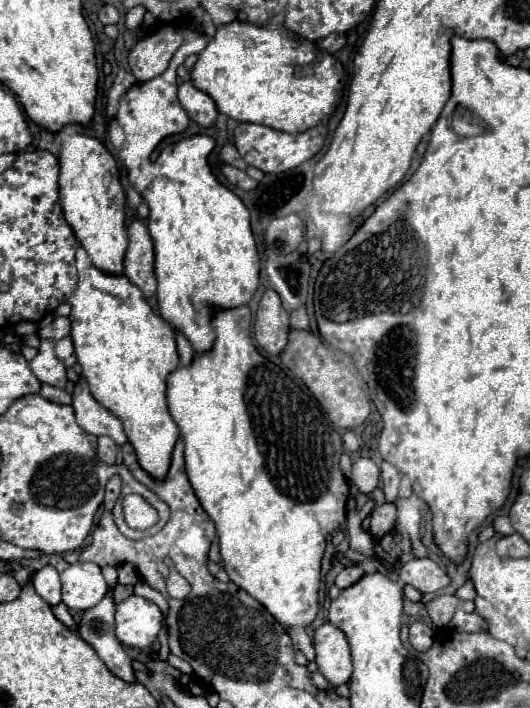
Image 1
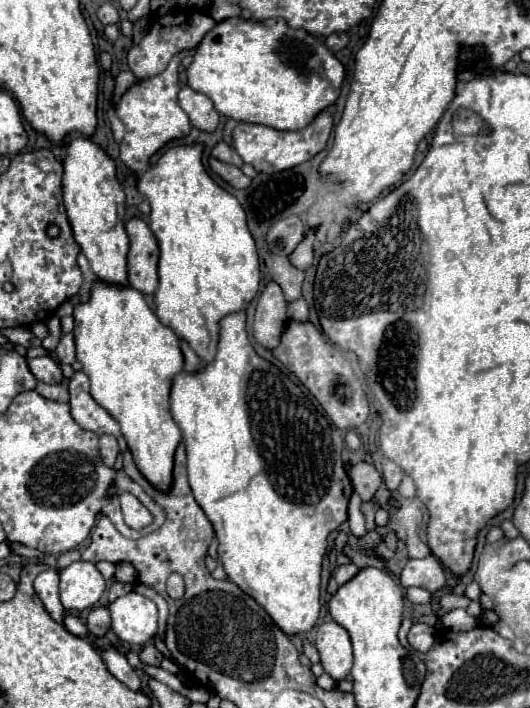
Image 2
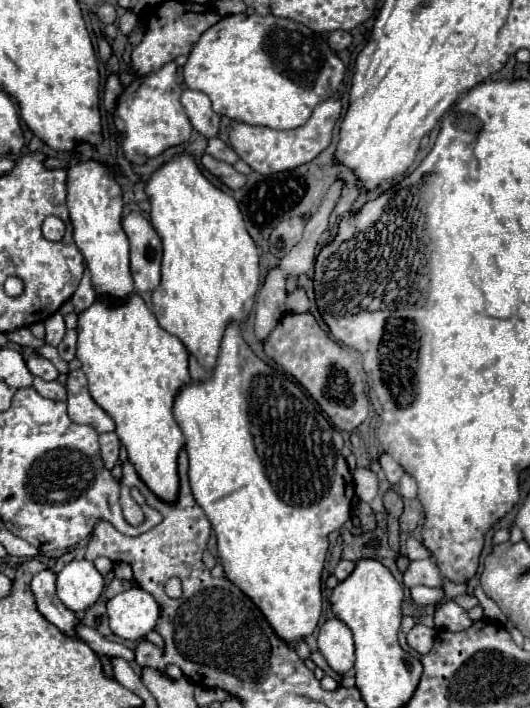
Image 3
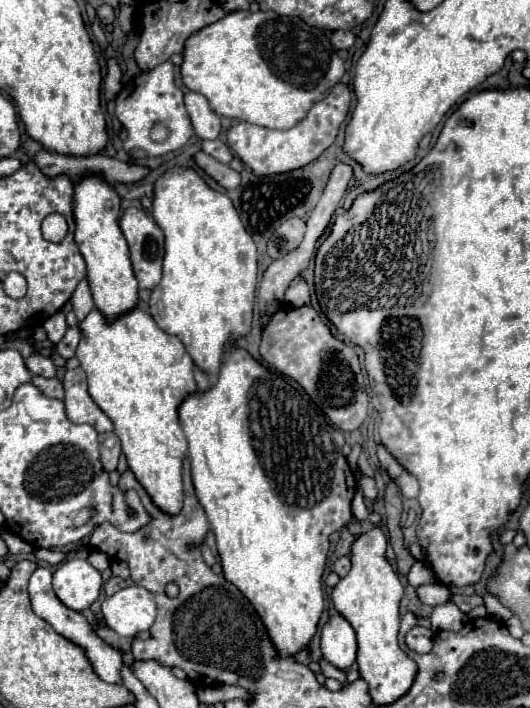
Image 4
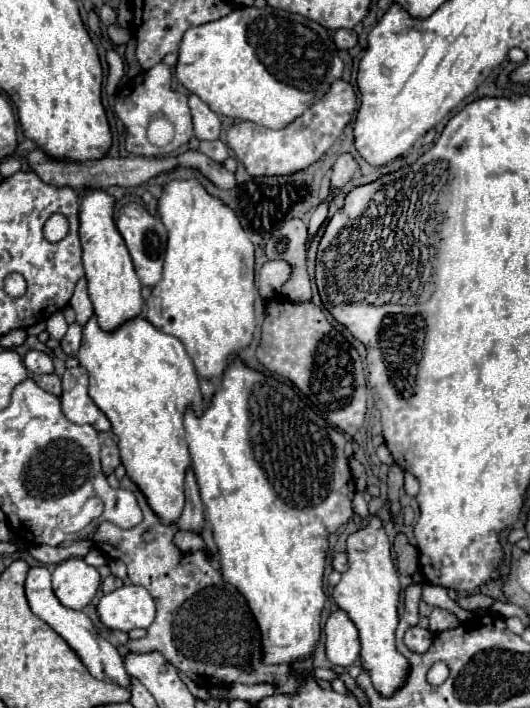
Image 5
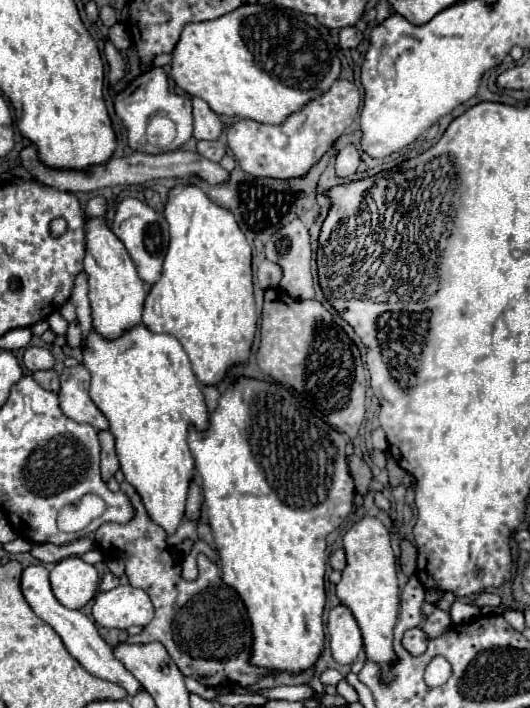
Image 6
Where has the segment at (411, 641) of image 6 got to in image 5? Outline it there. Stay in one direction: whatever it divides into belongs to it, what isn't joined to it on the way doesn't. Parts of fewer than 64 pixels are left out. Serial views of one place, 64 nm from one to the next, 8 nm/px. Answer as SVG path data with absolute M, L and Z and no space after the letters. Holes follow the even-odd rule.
M414 626L410 630L406 630L404 634L404 644L412 650L412 652L426 652L428 646L432 644L432 632L424 630L420 626Z

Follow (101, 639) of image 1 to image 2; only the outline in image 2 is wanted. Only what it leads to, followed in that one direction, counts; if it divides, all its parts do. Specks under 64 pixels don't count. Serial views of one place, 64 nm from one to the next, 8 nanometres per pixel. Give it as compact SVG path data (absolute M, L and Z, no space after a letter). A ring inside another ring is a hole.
M94 608L88 616L88 628L96 636L104 636L104 632L110 628L110 612L108 608ZM110 648L110 650L102 652L102 658L104 658L106 668L110 670L110 674L114 678L118 678L122 684L126 684L134 692L140 692L142 690L142 684L140 684L138 674L134 672L134 668L128 664L128 660L120 652L116 652L114 648Z

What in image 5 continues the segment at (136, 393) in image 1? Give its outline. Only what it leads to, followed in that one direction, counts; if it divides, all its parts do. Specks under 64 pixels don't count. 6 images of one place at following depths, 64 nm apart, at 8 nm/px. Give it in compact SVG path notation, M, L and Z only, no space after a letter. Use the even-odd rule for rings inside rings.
M92 316L84 326L78 360L90 374L90 398L106 414L112 424L112 432L118 436L120 460L126 468L126 476L140 488L148 506L162 524L176 524L184 508L184 476L192 464L184 440L184 414L188 410L192 410L196 416L204 414L198 376L182 342L156 330L142 316L128 320L114 332L100 330L96 316Z

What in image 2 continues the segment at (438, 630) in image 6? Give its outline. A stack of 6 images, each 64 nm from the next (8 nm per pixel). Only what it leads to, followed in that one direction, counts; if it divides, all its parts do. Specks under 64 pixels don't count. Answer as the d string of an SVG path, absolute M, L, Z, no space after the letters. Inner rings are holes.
M454 608L440 616L440 624L442 624L442 628L452 630L452 632L466 632L468 628L474 628L478 624L478 620L468 616L468 612L464 608Z

